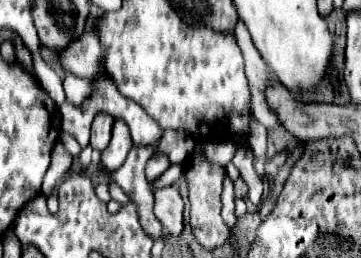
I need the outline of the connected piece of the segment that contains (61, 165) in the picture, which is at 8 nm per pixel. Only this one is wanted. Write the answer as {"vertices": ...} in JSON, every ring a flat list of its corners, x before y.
{"vertices":[[58,140,56,146,52,148,52,162,50,162,50,168,48,168,44,184,42,184,42,192,46,196,50,196,50,192,54,190,54,186,68,174,70,166,72,166,72,156,68,154,68,150]]}

